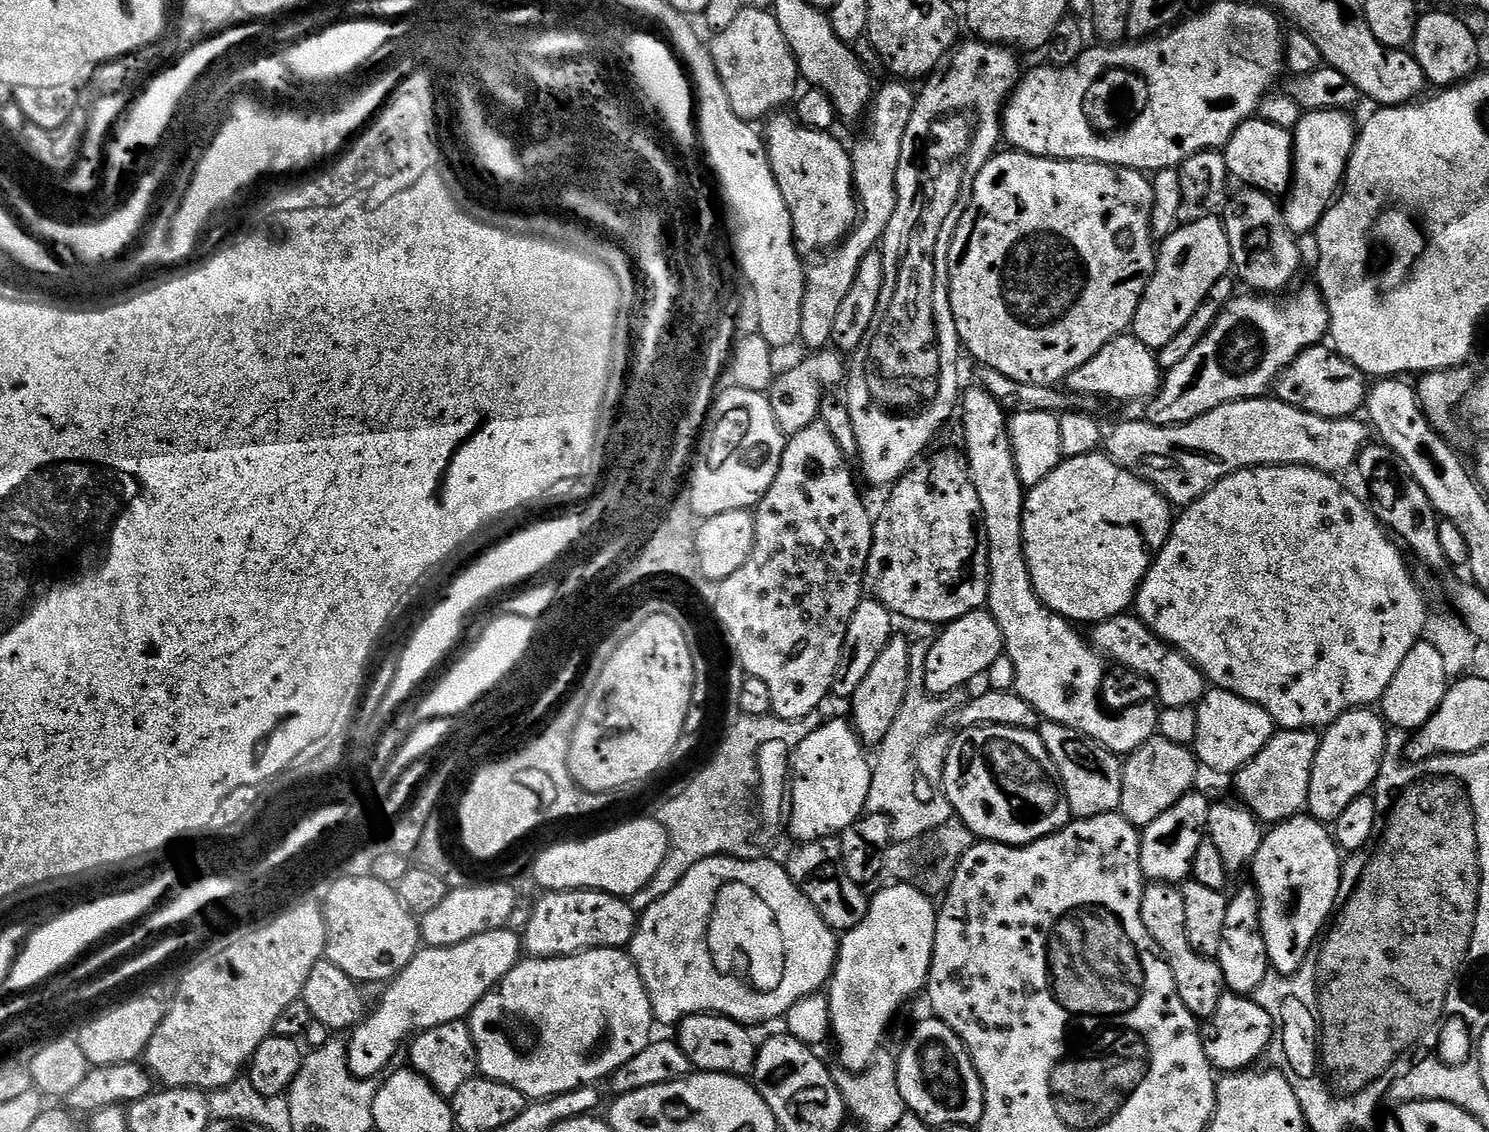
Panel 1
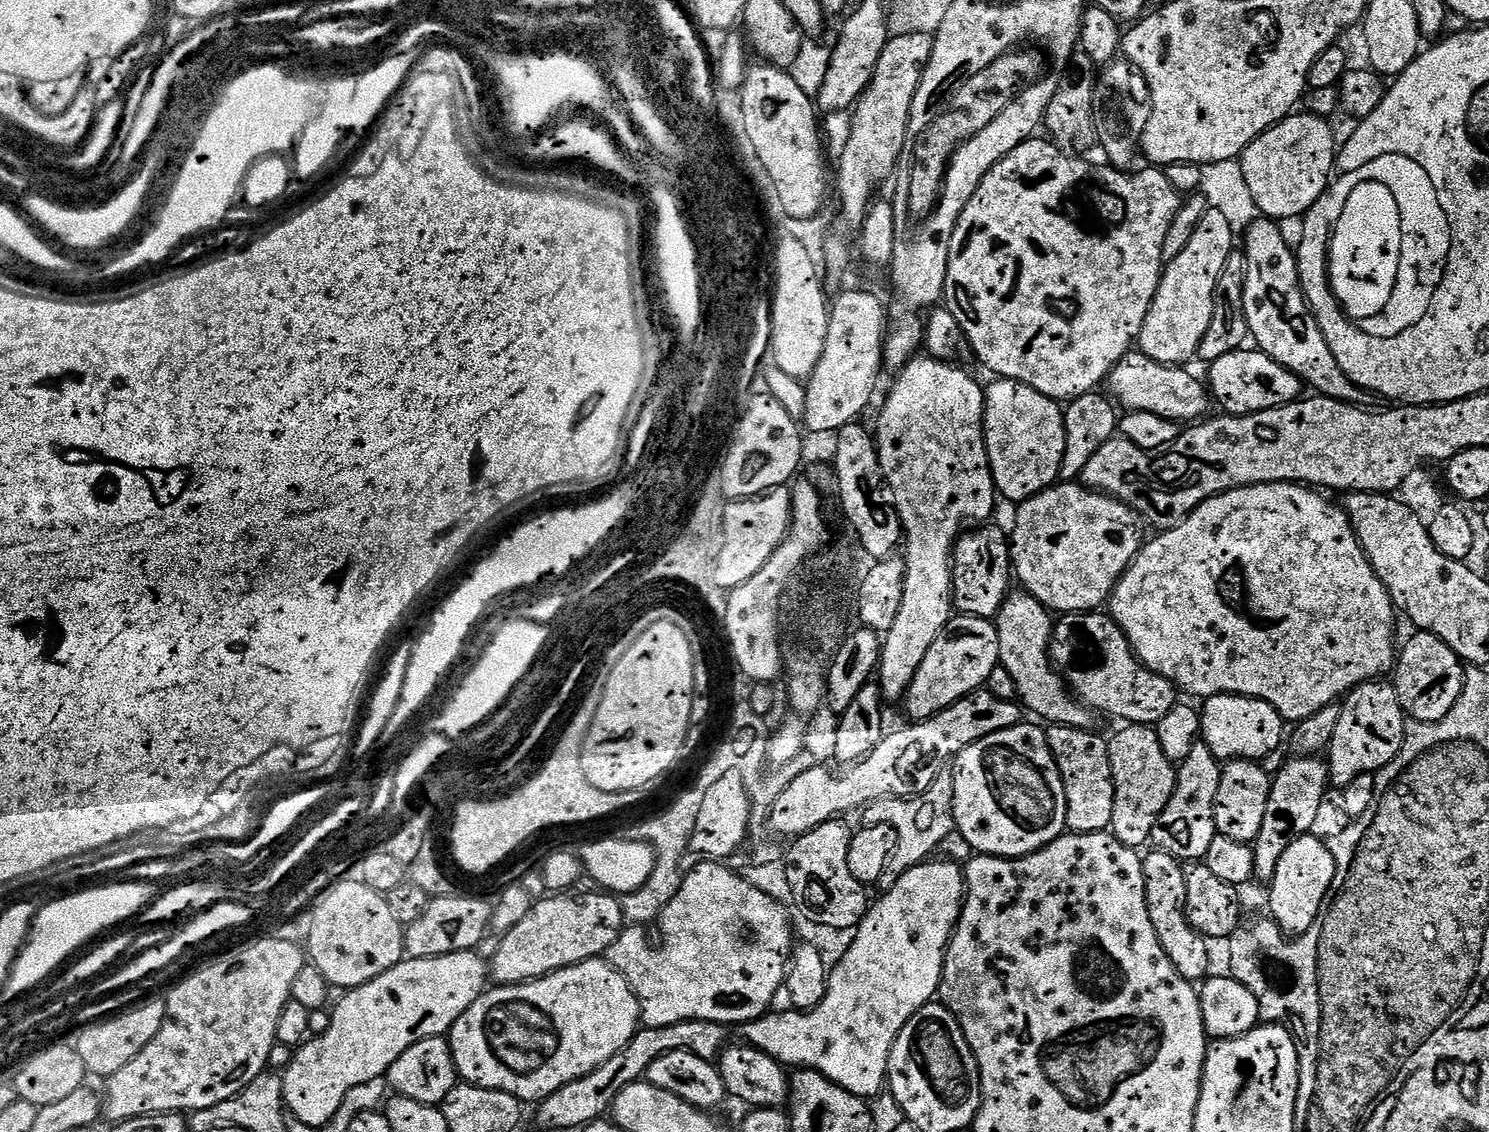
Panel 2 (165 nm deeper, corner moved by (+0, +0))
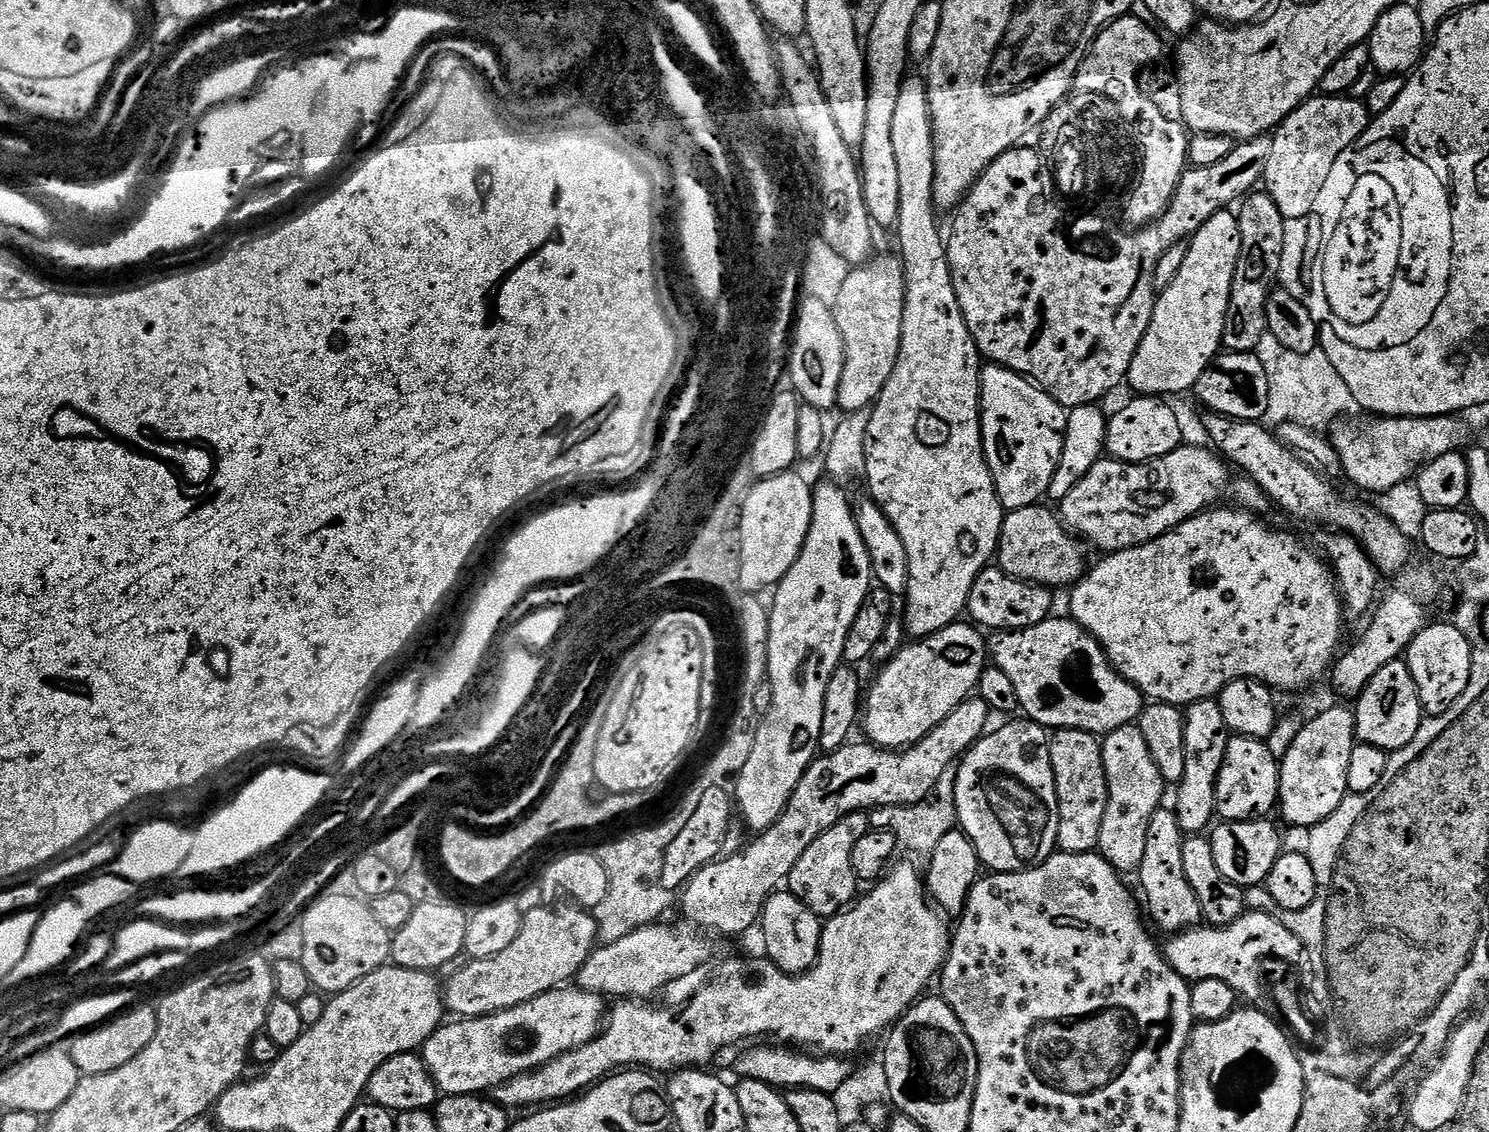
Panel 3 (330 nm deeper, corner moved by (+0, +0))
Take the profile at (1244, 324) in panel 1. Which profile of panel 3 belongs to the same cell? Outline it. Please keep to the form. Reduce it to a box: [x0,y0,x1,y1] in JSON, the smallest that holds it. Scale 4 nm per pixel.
[1104,395,1184,464]

